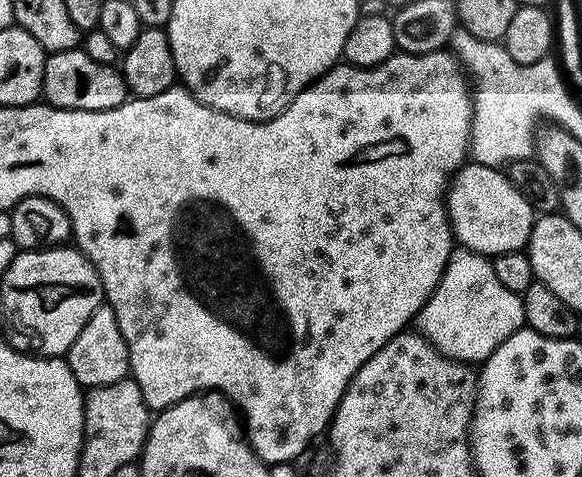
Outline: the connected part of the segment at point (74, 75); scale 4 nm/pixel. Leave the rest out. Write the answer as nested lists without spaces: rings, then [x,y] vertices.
[[[80,47],[62,52],[51,52],[46,55],[41,87],[44,103],[52,108],[67,110],[111,110],[124,104],[127,99],[125,79],[112,64],[95,62]]]

